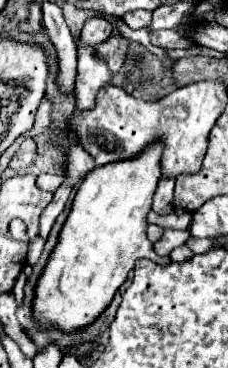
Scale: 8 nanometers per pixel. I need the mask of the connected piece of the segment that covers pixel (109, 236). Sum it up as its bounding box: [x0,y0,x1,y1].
[32,143,160,333]

